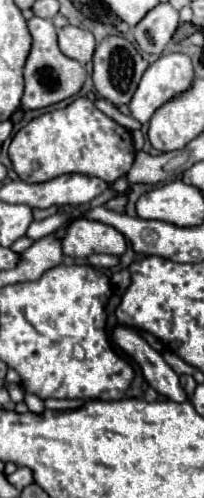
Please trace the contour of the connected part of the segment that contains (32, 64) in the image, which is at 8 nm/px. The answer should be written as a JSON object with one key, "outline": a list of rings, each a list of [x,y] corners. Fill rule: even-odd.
{"outline":[[[33,17],[27,21],[27,25],[29,25],[29,31],[33,35],[33,47],[31,47],[31,53],[29,53],[27,63],[25,63],[25,93],[21,99],[21,107],[29,111],[29,109],[43,109],[43,107],[49,107],[53,103],[59,103],[63,99],[77,95],[85,83],[87,73],[85,73],[85,67],[81,63],[65,57],[59,51],[53,21]]]}

